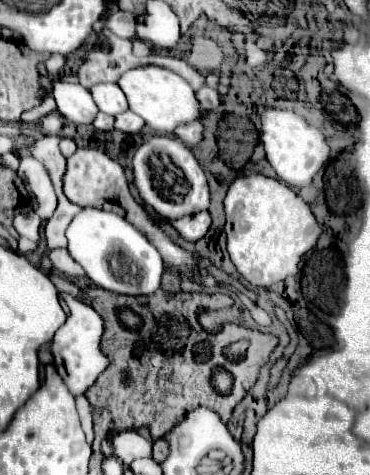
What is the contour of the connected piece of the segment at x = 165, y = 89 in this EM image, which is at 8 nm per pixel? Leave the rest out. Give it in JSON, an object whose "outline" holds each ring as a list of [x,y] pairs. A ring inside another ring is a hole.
{"outline":[[[155,65],[135,67],[121,75],[119,87],[127,95],[129,109],[137,113],[145,121],[145,125],[149,125],[157,133],[173,133],[175,127],[201,119],[201,105],[195,95],[195,89],[181,75],[169,69]]]}

